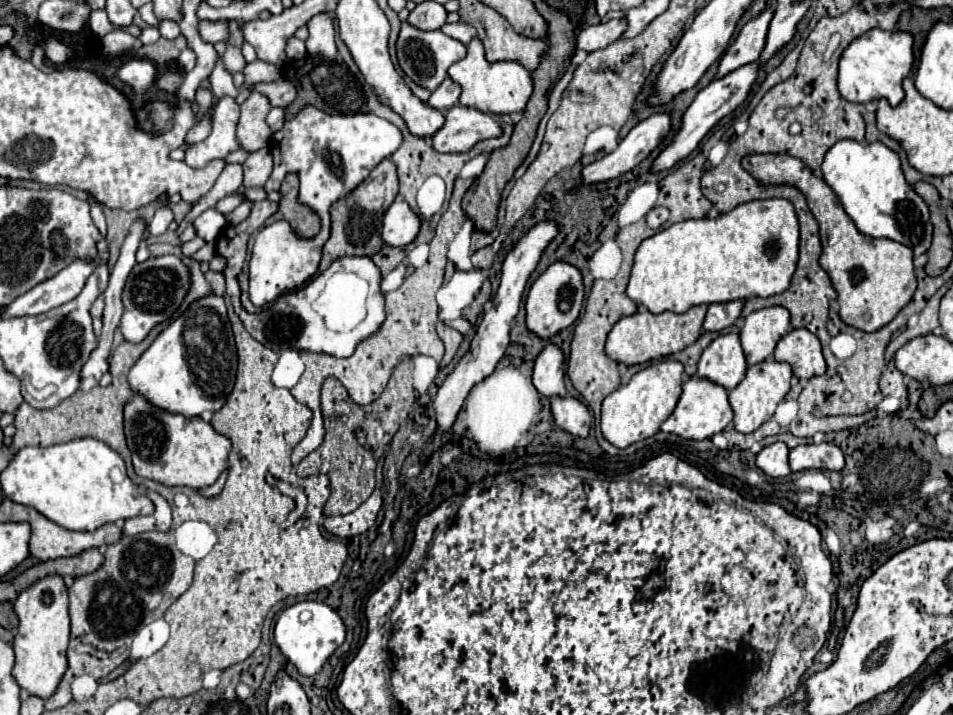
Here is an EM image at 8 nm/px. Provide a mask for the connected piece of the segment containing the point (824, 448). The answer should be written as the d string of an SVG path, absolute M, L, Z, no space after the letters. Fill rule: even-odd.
M832 443L800 445L790 451L790 467L792 467L792 471L804 471L804 469L842 471L844 453Z

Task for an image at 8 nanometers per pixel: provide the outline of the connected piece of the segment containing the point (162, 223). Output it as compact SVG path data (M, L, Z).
M168 205L158 207L156 213L154 213L154 217L152 217L152 221L150 221L150 225L148 225L150 235L162 235L162 233L168 229L168 225L170 225L172 221L174 221L172 209L170 209Z

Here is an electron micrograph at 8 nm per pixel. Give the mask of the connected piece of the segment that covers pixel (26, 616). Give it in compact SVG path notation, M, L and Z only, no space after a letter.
M50 575L36 581L32 587L28 587L18 595L18 599L14 601L14 611L20 619L20 625L14 637L16 665L12 669L12 677L16 679L20 689L28 691L28 695L50 699L56 693L68 669L66 649L70 639L70 617L68 617L68 593L62 577Z

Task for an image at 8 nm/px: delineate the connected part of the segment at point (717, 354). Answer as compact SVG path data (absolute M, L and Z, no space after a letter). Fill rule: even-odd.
M738 333L716 337L702 353L698 363L698 377L708 379L726 391L734 389L746 373L746 357Z

